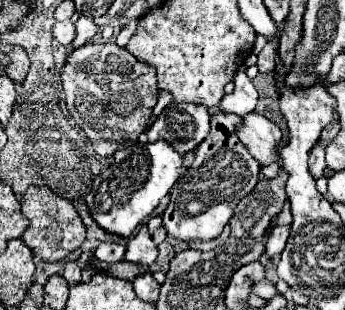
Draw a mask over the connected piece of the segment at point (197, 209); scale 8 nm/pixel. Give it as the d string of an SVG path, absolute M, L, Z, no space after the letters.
M211 113L211 133L199 145L193 165L177 179L177 187L169 193L171 201L163 213L163 225L177 241L207 241L219 237L237 203L257 185L259 163L237 139L239 125L241 117L233 113Z

